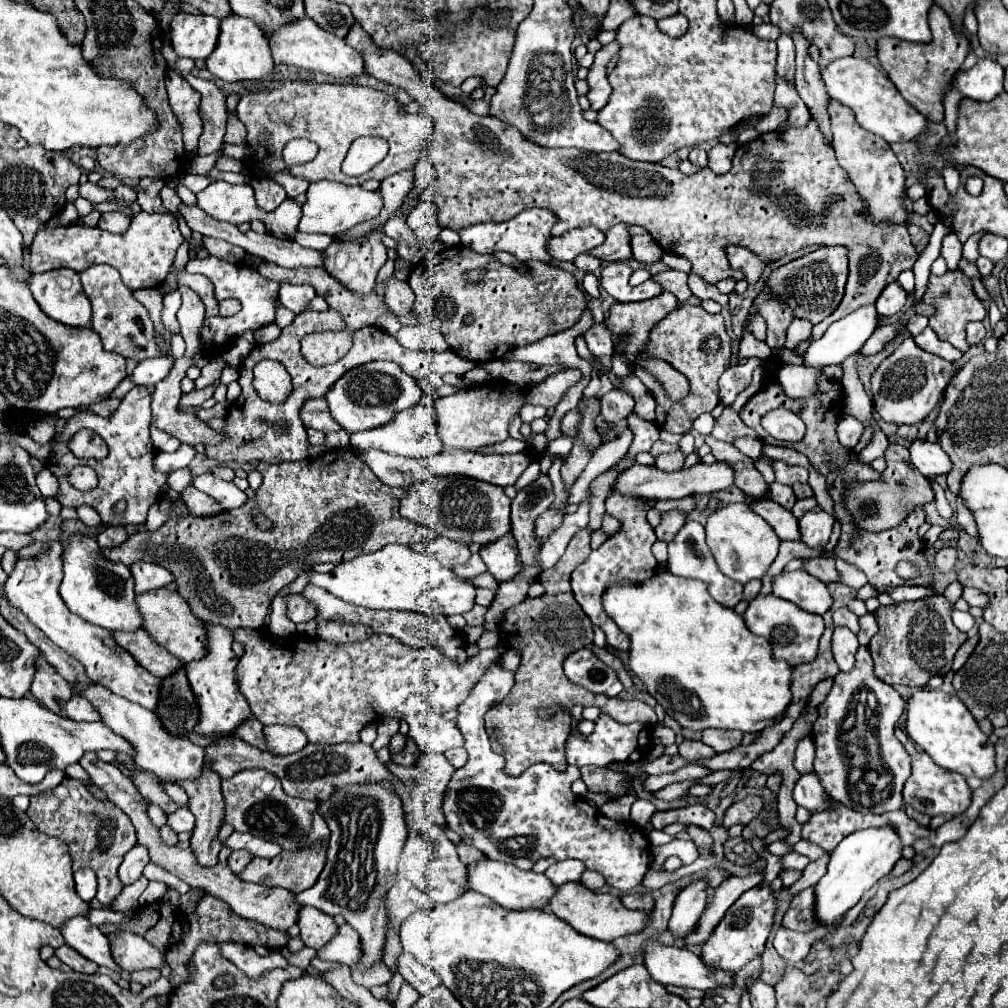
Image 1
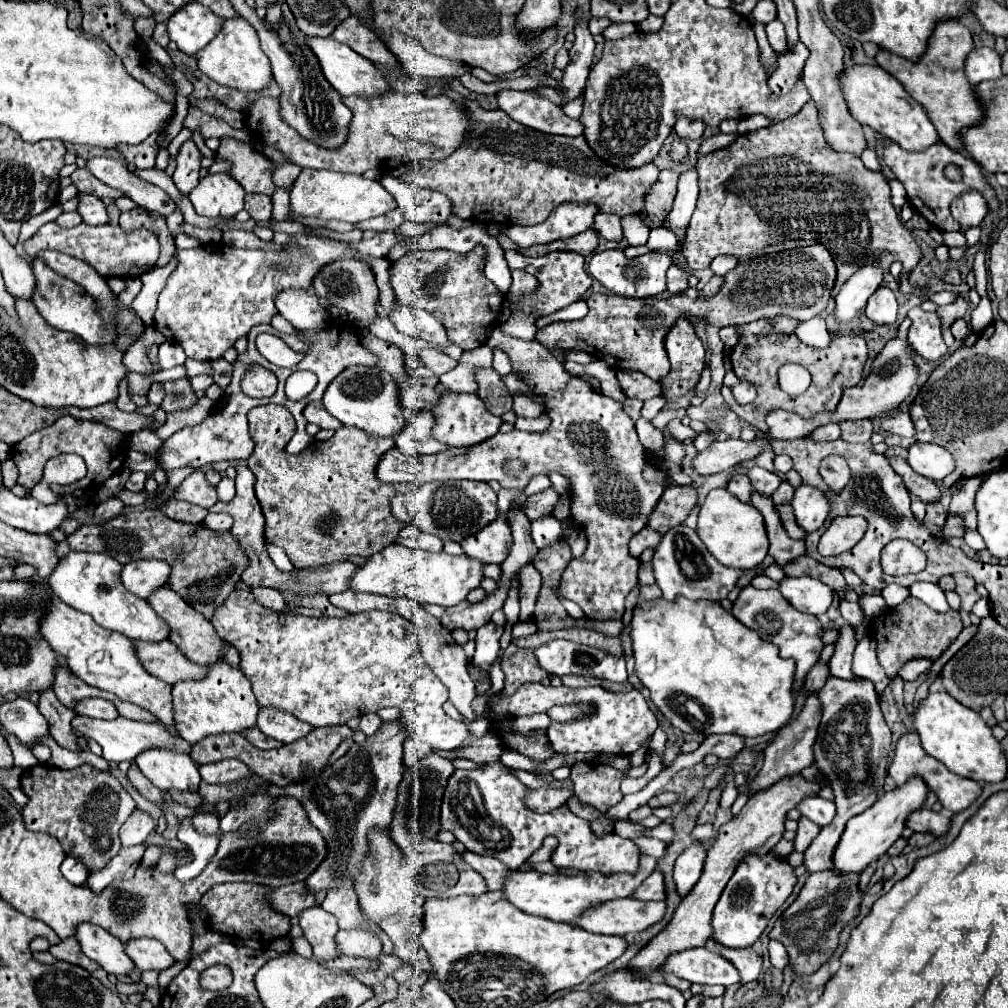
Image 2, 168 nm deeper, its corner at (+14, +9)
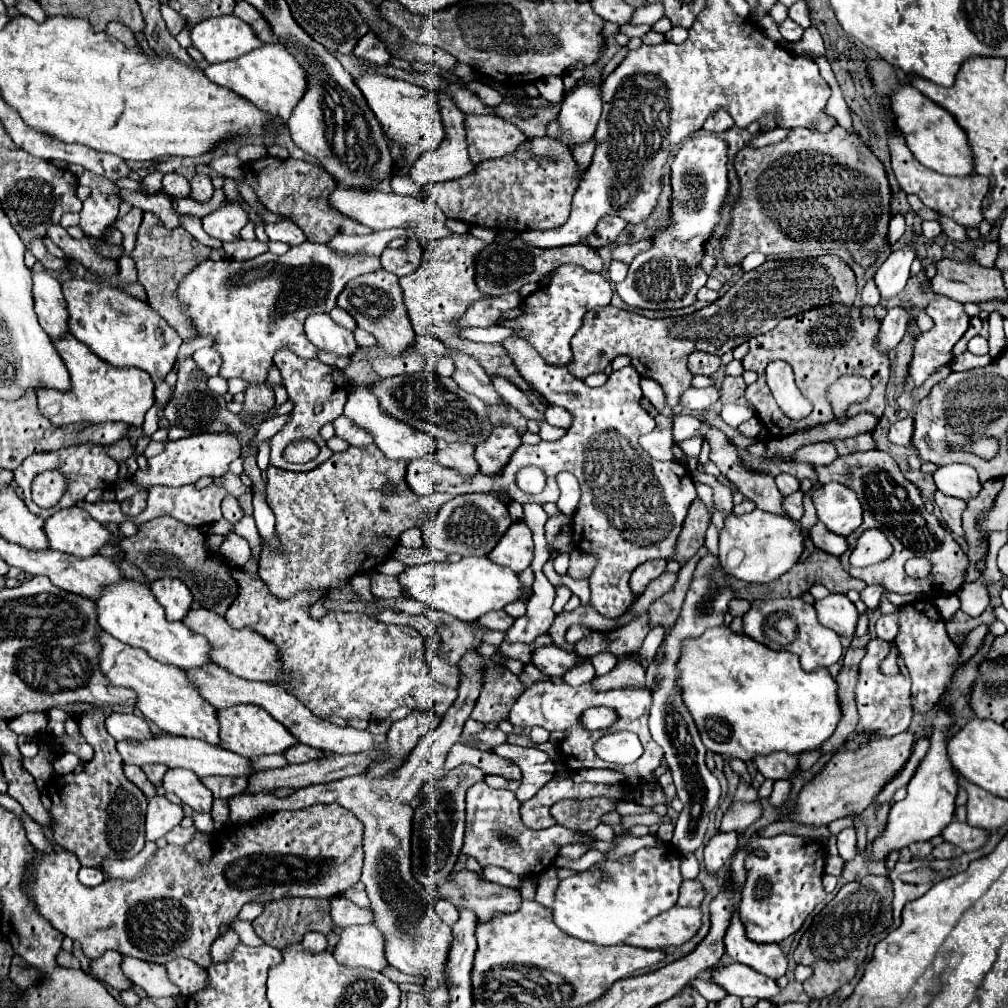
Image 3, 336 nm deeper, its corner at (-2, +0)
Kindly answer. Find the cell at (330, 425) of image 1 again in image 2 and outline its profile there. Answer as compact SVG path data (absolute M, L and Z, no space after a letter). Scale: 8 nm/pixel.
M320 401L308 403L306 409L304 409L304 417L306 417L308 423L318 425L320 429L334 429L334 431L336 431L336 429L342 425L336 417L332 417L332 415L322 407Z

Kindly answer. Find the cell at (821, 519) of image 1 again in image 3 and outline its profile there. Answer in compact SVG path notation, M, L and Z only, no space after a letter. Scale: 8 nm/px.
M828 482L814 490L814 506L818 520L836 534L848 536L862 524L862 506L856 492L840 482Z

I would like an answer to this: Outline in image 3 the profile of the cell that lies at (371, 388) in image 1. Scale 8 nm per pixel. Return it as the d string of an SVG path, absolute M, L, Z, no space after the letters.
M368 386L352 388L342 414L346 418L350 418L354 424L358 424L360 428L368 430L374 436L374 444L392 460L412 462L416 458L426 458L436 452L436 442L428 434L416 432L414 428L408 428L406 424L396 424L396 420L388 420L388 416L384 416L384 412L380 412L380 404L376 404L376 398L372 396L372 392L368 392Z

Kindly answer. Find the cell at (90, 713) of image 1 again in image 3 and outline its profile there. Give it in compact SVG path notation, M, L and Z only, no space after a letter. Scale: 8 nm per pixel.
M112 712L106 718L106 730L114 740L148 740L154 734L148 728L148 722L136 714Z

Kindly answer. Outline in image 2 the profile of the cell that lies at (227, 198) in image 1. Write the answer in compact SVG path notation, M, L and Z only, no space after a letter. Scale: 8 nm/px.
M228 173L202 177L188 197L204 217L234 217L244 207L244 189Z

